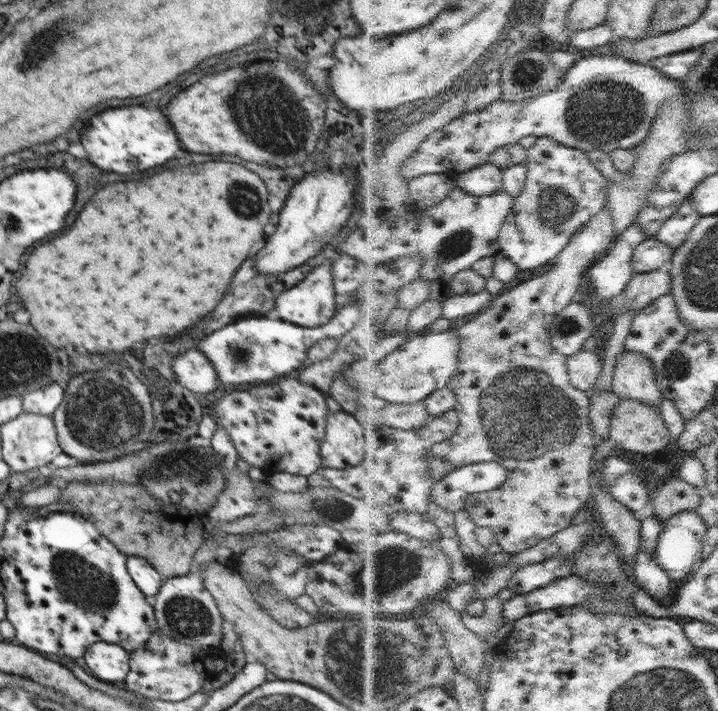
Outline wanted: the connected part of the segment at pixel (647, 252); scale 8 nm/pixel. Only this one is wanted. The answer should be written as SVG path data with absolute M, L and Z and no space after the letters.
M650 237L635 252L635 271L654 272L669 267L675 259L675 248L657 237Z

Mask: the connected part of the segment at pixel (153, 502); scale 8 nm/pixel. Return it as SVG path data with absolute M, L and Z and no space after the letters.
M72 482L62 490L59 501L73 504L76 513L87 519L116 548L145 558L164 579L185 575L195 552L202 546L202 521L207 513L186 510L182 504L164 502L148 494L142 486L111 482Z

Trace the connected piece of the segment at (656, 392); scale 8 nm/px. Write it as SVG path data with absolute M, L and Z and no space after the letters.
M623 352L615 372L614 390L621 398L633 398L644 404L662 406L666 396L659 387L656 367L651 358L641 352Z

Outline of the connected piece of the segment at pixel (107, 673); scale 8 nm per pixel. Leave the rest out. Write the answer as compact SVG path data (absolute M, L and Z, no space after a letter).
M95 642L84 653L87 670L104 682L122 685L129 671L129 652L117 644Z

